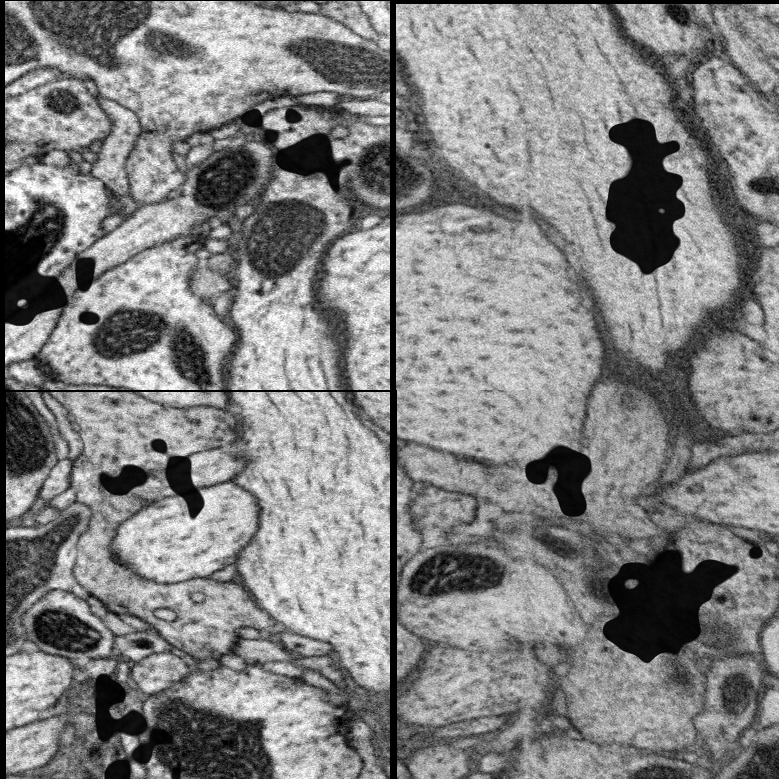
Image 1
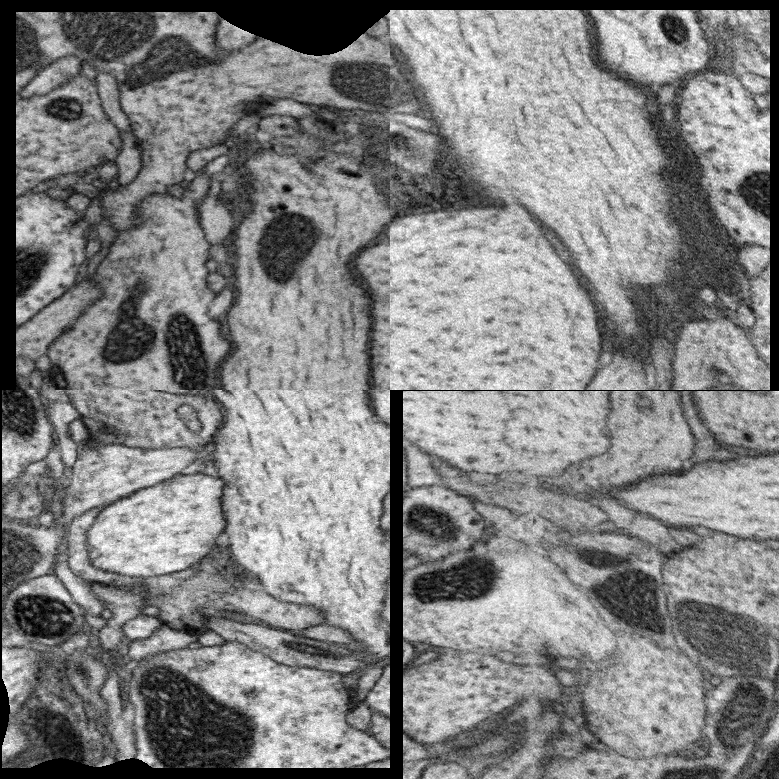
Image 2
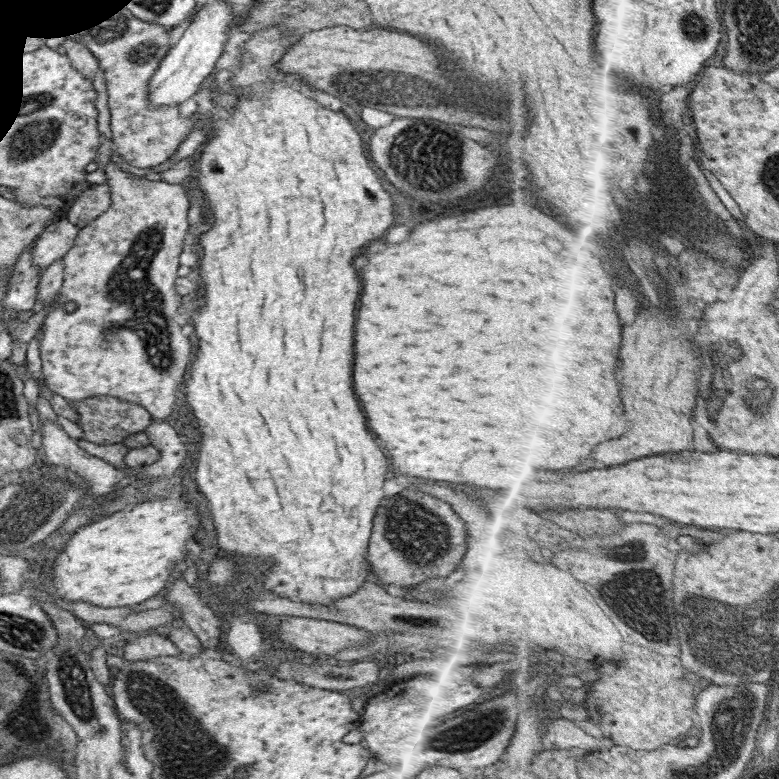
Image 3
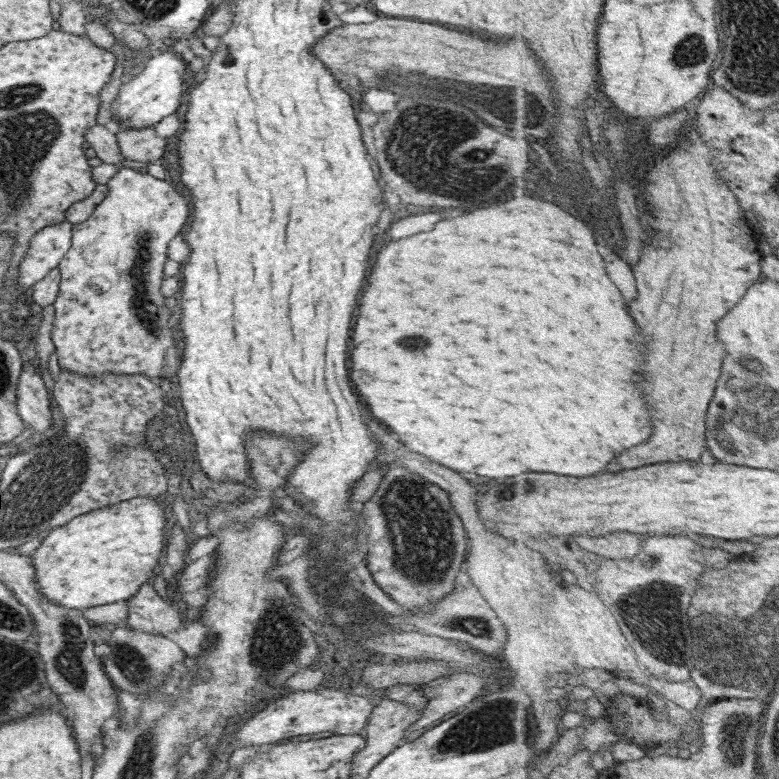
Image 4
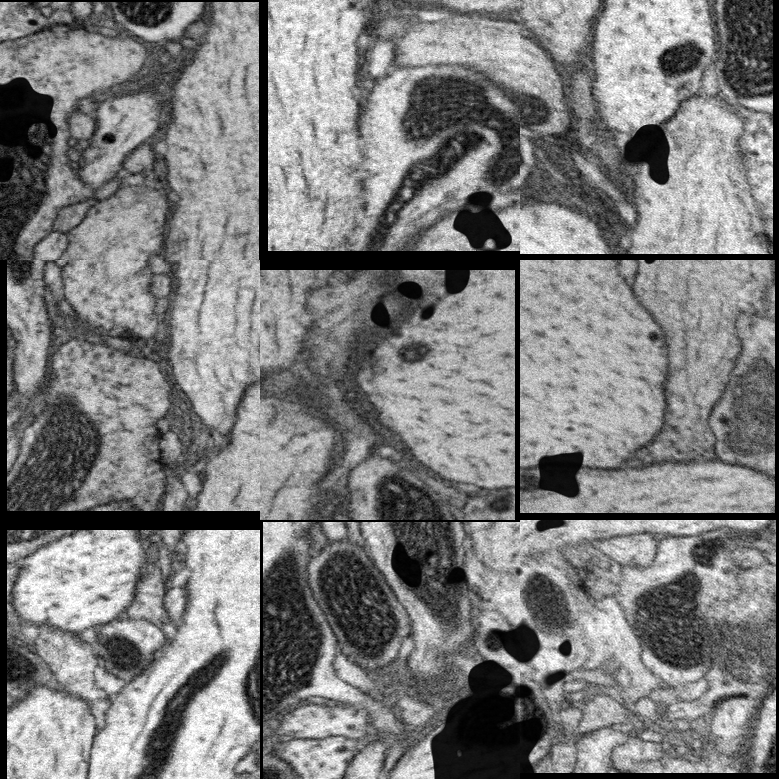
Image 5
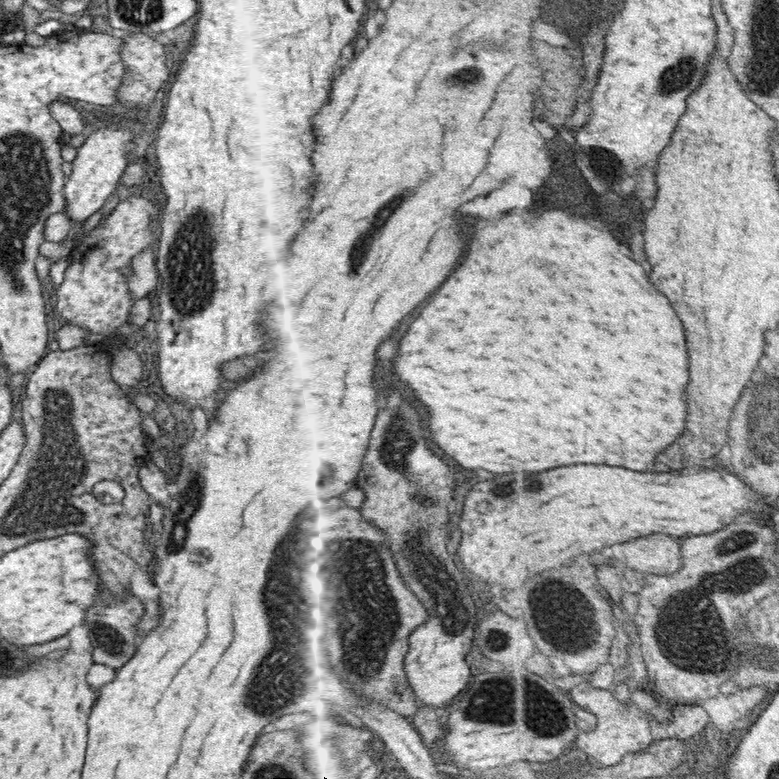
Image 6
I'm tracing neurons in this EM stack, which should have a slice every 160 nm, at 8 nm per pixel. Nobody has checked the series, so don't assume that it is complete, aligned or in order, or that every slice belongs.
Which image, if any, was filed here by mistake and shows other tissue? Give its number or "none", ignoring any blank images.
none

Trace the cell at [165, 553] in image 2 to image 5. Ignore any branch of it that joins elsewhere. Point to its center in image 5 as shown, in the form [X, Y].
[86, 579]

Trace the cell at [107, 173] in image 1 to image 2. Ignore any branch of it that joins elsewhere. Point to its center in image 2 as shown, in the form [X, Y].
[107, 89]

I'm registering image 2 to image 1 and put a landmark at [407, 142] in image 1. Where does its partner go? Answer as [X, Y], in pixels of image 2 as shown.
[392, 147]

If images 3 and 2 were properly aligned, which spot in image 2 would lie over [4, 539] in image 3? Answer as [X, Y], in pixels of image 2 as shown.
[8, 520]

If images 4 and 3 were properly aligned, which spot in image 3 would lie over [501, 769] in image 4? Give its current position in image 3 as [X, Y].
[503, 761]

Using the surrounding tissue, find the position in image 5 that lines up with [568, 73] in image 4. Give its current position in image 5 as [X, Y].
[562, 67]

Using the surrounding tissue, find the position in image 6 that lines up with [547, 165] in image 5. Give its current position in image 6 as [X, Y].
[552, 163]

